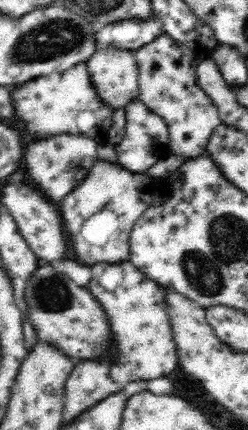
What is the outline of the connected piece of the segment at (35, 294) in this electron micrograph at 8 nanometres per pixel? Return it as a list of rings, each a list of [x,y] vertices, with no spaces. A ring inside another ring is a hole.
[[[52,264],[38,267],[25,290],[29,317],[37,329],[39,339],[54,343],[63,353],[78,360],[114,362],[118,357],[115,350],[115,331],[103,305],[87,287],[79,286]]]

